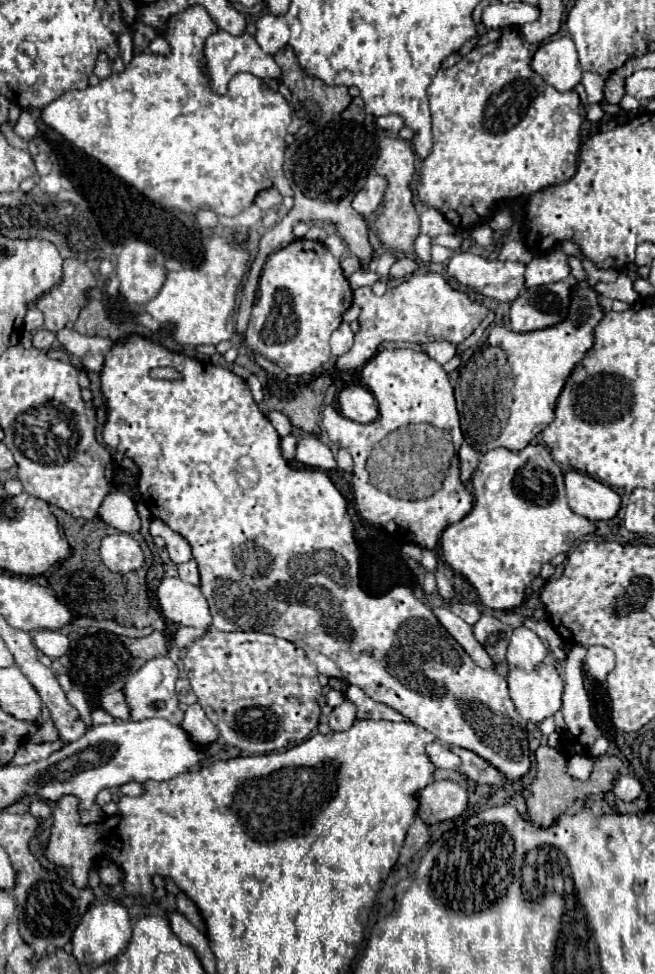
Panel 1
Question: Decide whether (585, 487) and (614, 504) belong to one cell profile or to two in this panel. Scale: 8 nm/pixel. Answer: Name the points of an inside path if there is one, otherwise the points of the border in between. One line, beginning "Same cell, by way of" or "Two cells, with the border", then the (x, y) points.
Same cell, by way of (598, 494)

